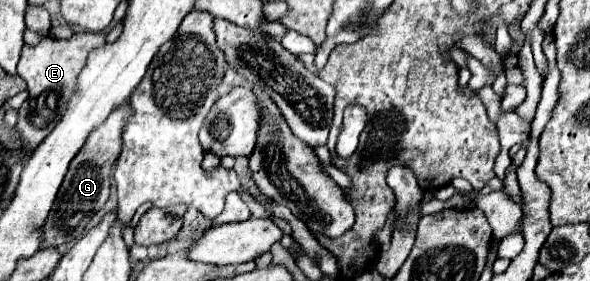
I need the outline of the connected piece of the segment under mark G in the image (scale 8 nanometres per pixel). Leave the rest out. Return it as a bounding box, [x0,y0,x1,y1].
[44,103,130,249]

